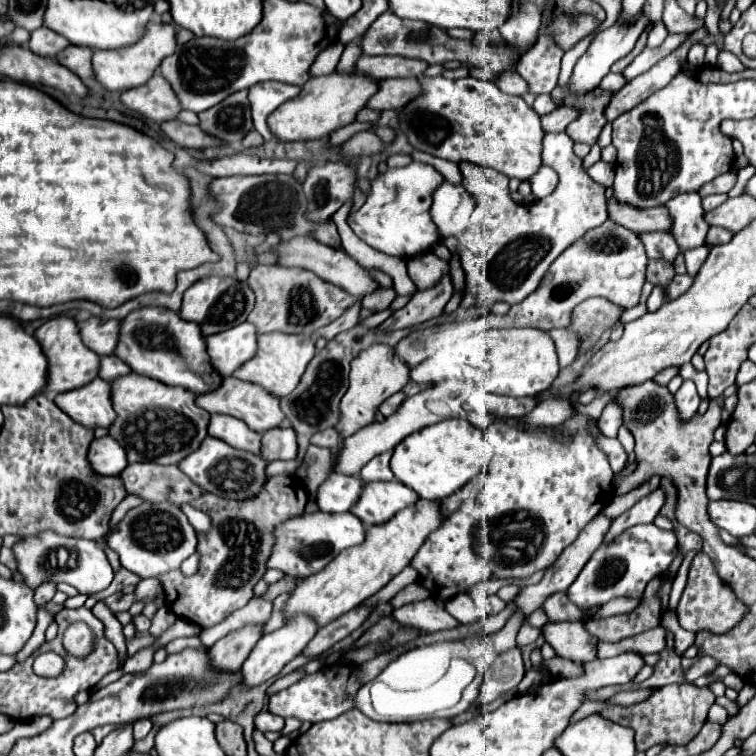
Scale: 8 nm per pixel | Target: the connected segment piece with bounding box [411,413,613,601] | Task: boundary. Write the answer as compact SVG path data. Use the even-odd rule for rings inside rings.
M581 413L563 421L555 433L523 433L513 427L489 425L483 435L491 439L495 455L485 475L485 487L479 491L477 499L463 501L411 559L411 567L419 575L417 583L425 587L433 599L449 601L459 593L471 591L473 585L485 579L529 577L535 571L547 569L561 551L577 539L583 525L587 525L613 497L613 471L607 455L599 449L589 431L591 425L595 425L595 419Z

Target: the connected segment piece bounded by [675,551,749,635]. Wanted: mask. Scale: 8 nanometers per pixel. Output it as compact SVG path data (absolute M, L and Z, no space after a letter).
M703 551L697 553L697 557L693 559L693 563L689 567L687 587L681 595L681 601L679 601L679 607L675 613L677 613L679 625L691 633L711 631L711 633L723 635L723 633L731 631L749 613L749 609L735 597L731 587L725 581L721 581L721 577L715 571L717 569L715 569L713 561Z

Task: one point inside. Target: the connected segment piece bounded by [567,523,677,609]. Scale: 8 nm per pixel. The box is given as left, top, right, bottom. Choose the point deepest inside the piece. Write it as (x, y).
(621, 568)

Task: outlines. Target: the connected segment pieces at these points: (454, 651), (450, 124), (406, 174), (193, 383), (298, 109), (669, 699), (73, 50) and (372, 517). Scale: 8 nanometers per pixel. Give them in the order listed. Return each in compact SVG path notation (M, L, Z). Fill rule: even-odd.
M477 637L473 641L449 641L433 643L411 649L391 661L373 681L363 685L355 695L355 707L373 721L421 721L421 719L451 719L467 711L479 697L483 673L495 661L493 645L489 637ZM453 657L465 659L475 665L477 673L463 691L453 691L449 681L449 661Z
M419 77L419 81L423 95L399 111L399 129L415 149L455 163L479 163L519 181L527 181L539 171L543 139L527 139L527 135L537 137L541 133L539 115L521 97L501 93L497 85L477 77L455 81Z
M409 163L407 167L387 169L371 183L367 205L347 217L353 233L375 251L391 257L409 259L417 253L429 251L439 239L435 239L435 223L431 223L429 209L433 191L445 181L445 177L427 163Z
M141 307L131 311L121 321L119 343L113 353L135 373L159 379L165 385L187 387L197 395L213 391L221 383L221 377L209 365L199 325L183 321L175 311L167 311L165 307Z
M333 71L329 75L311 77L303 91L277 107L269 115L269 129L275 133L279 141L309 141L309 139L323 139L329 137L339 127L345 127L355 121L355 115L367 105L371 95L379 89L379 81L369 75L357 75L353 73L341 73Z
M693 683L681 685L665 685L655 689L655 693L637 705L631 707L609 707L601 715L611 719L617 725L631 727L635 731L637 751L647 751L653 745L667 743L667 745L687 745L697 731L701 731L709 707L715 703L715 695L709 687L695 687Z
M69 45L65 51L61 51L55 59L65 65L69 71L79 75L83 81L95 79L93 65L91 65L93 49L91 47L81 47L81 45Z
M371 481L363 483L361 497L351 507L351 513L361 519L365 527L389 521L403 507L415 503L419 495L403 487L399 481Z

